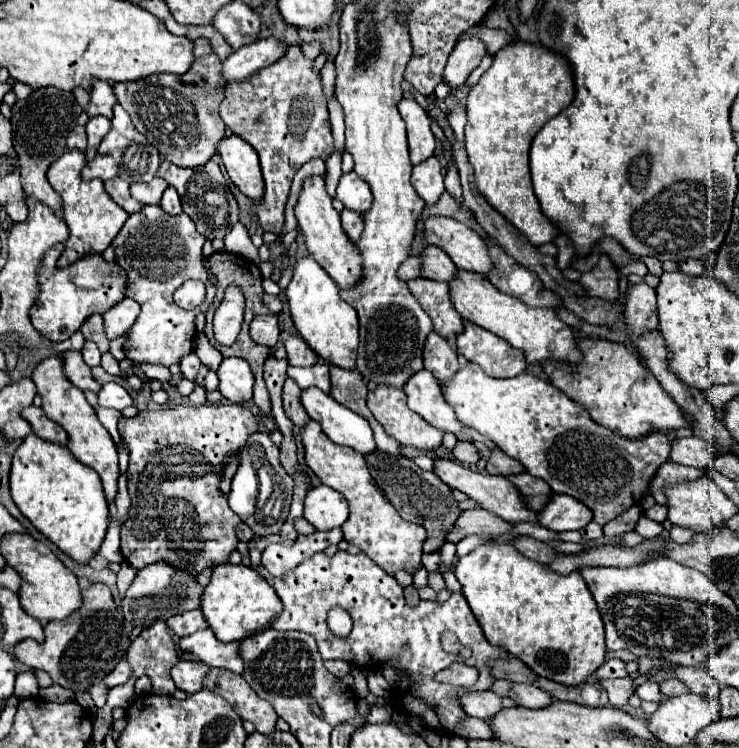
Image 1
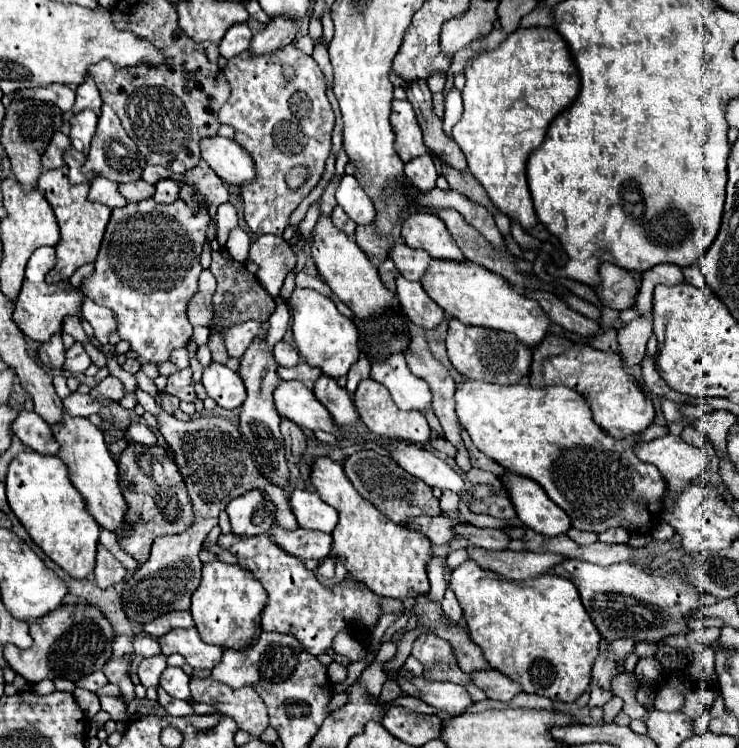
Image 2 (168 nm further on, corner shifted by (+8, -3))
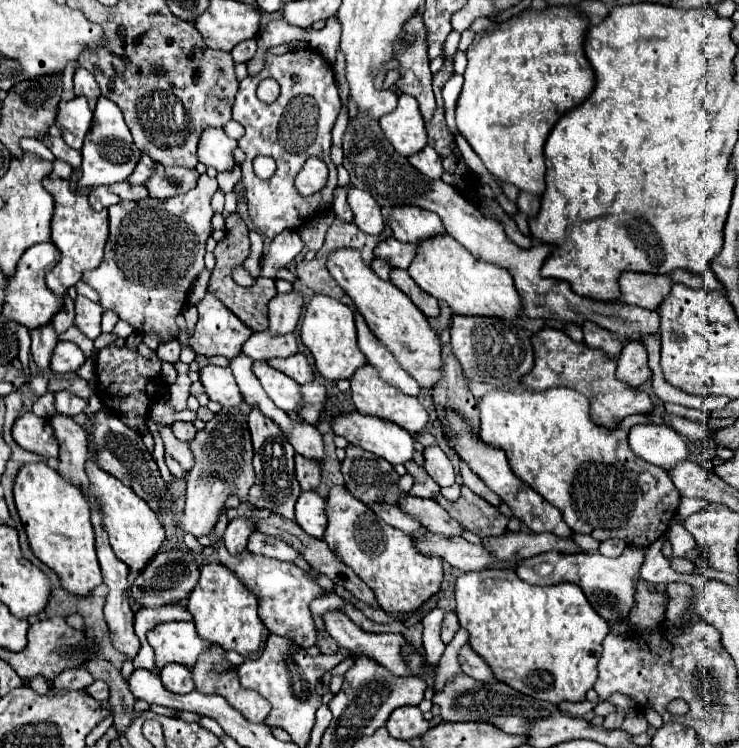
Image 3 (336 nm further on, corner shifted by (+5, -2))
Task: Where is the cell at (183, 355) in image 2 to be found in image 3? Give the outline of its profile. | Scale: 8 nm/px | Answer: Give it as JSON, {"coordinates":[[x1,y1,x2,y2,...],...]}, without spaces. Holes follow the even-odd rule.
{"coordinates":[[178,340,164,342,164,344,158,346,156,354,158,354,160,360,166,360,166,362,172,362,174,364,178,360,178,356,180,356,180,342]]}

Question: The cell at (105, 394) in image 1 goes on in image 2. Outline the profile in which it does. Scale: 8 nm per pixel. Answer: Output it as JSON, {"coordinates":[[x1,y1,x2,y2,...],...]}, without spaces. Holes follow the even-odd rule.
{"coordinates":[[71,393,67,399,63,399,63,407,67,413,71,415,79,415,79,417,89,417,93,413,97,413,101,409,99,401,91,395,81,395,81,393]]}

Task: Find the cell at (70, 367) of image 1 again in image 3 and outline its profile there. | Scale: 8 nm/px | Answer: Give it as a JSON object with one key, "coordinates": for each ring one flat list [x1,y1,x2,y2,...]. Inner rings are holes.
{"coordinates":[[44,324,40,328,32,328,30,338,32,338,32,358,34,358,34,362,42,370,48,368,54,344,58,342,58,336,56,336,54,328,50,328,50,324]]}

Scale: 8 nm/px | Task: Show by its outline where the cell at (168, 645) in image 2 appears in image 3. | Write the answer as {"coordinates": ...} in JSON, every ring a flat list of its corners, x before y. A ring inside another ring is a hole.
{"coordinates":[[164,622,148,632,148,644,156,654,156,666,164,668,170,662,192,668,198,654,210,648,210,642,196,634,194,622]]}

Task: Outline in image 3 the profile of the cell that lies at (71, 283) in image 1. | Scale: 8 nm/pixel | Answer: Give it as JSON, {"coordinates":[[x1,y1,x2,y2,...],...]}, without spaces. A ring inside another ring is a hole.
{"coordinates":[[42,242,34,244,32,248,28,248,22,254,22,260,16,264,14,274,8,278,2,314,8,320,24,324,28,330,30,328,38,328,38,326,50,322,52,316,54,316,54,312,58,312,58,308,60,308,60,296,52,294,46,288,46,282,44,282,44,274,51,270,60,260,60,252,52,243]]}

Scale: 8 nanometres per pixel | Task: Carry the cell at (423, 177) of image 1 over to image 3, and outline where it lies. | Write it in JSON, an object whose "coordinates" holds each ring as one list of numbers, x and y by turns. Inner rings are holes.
{"coordinates":[[424,146,420,152,412,154,410,164,414,164,416,170,420,170,424,176,430,178,440,178,442,176,442,158,438,156,438,152,432,146]]}

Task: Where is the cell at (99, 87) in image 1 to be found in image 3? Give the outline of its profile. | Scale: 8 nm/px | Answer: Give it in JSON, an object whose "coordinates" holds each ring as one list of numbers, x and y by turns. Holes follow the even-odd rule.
{"coordinates":[[78,68,76,74,74,74,74,94,76,94,76,96,80,96,80,94,86,96,90,108,94,110,96,100,98,100,98,96,100,96,100,88,98,88,94,76,92,76,86,68]]}

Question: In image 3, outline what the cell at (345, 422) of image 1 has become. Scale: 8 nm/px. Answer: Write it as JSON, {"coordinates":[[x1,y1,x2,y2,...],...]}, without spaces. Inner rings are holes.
{"coordinates":[[262,360,254,362,252,372,260,380,266,394,274,400,274,404,278,404,278,408,282,408,284,412,298,410,298,402,300,402,298,388,300,386,294,380,290,380,286,374,278,372,268,362,262,362]]}

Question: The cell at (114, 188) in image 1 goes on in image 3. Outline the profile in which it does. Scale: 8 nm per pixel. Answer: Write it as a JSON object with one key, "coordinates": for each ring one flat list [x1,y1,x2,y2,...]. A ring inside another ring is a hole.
{"coordinates":[[96,186,96,188,92,188,88,200,90,200,90,206,92,206,94,210,98,210,98,212,100,212,102,208,108,208,108,206,120,202,118,196,114,196,114,194,108,190,108,186]]}

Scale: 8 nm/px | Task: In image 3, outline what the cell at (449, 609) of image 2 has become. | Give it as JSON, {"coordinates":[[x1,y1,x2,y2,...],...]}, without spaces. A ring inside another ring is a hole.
{"coordinates":[[446,612,444,620,442,620,442,642,448,644,454,638,456,630,458,630,458,616,456,616,456,612]]}

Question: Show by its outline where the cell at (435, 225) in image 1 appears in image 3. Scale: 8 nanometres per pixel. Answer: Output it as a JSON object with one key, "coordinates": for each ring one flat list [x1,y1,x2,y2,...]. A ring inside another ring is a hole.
{"coordinates":[[392,206,388,226,400,242,420,242,436,234,444,234,440,218,424,208,416,206]]}

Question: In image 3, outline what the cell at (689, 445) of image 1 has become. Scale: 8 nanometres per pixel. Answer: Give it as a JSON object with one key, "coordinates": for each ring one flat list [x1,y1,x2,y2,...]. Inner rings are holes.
{"coordinates":[[638,424,638,426,632,426,632,430,630,430,630,446,646,462,650,462,654,466,660,466,664,470,670,470,680,460,688,458,686,442,678,436,678,432,674,432,670,426,664,426,664,424]]}

